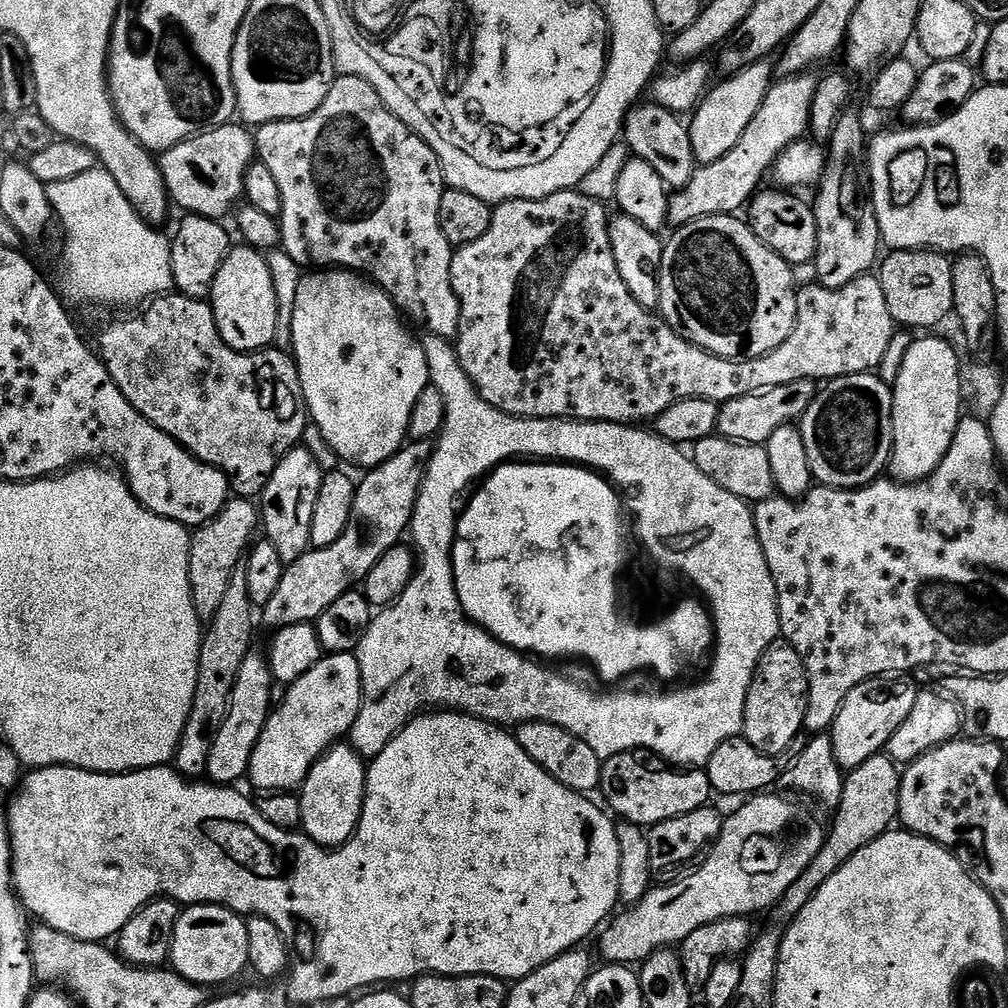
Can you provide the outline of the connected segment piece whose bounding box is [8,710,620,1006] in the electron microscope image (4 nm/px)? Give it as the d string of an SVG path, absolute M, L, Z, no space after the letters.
M432 710L415 716L389 742L386 750L370 761L366 768L360 825L341 848L331 850L315 844L303 831L279 828L274 826L274 822L266 822L255 803L236 792L240 790L235 787L190 782L172 766L143 768L137 772L91 772L63 766L34 768L23 777L21 790L8 809L12 873L16 879L16 895L39 923L62 930L62 934L70 934L70 938L108 942L144 905L161 898L175 900L181 906L220 904L245 918L265 916L274 922L274 926L278 926L284 943L290 949L286 981L288 1000L292 1004L320 1006L339 996L351 997L373 986L391 985L388 984L391 980L411 982L417 976L493 976L505 982L515 982L523 976L534 974L551 960L557 960L563 952L583 945L583 940L592 931L595 933L620 904L620 855L613 817L599 803L596 805L592 798L562 786L562 782L542 770L542 766L538 766L538 762L534 762L522 746L518 746L515 735L507 727L491 724L489 720L479 720L477 716L466 716L462 712Z

